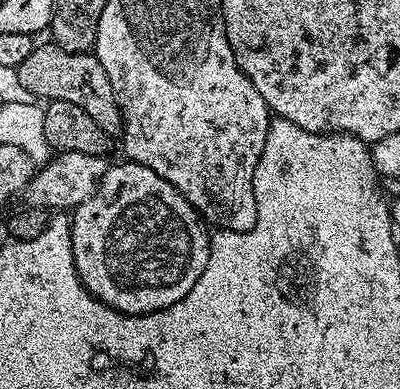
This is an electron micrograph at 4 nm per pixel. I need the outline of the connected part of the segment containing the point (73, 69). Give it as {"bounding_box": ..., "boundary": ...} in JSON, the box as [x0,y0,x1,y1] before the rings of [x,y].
{"bounding_box":[17,41,122,137],"boundary":[[[47,41],[46,44],[35,46],[32,53],[17,67],[20,82],[36,93],[39,100],[72,101],[80,105],[112,137],[121,136],[122,109],[118,98],[114,95],[112,81],[108,81],[108,73],[104,73],[104,65],[100,65],[98,56],[82,49],[67,49]]]}

